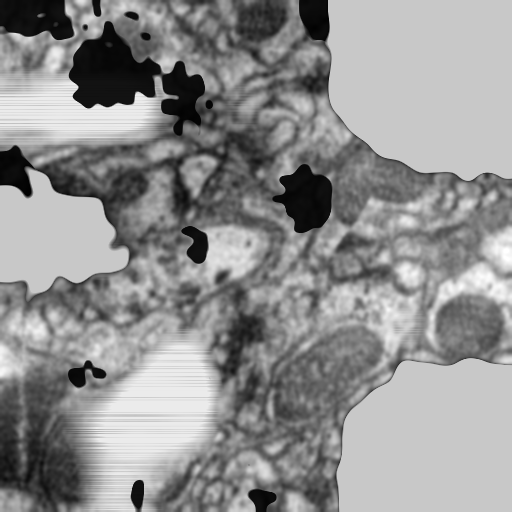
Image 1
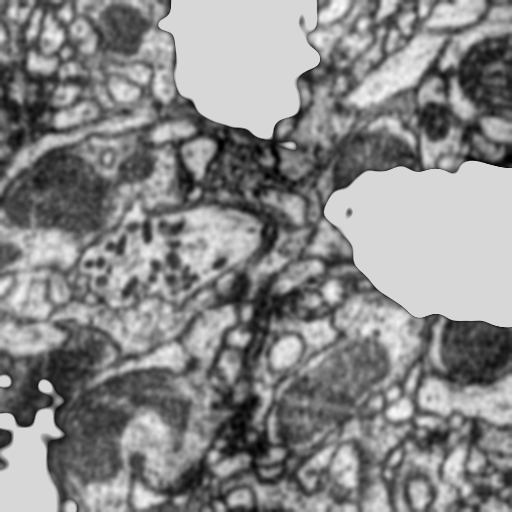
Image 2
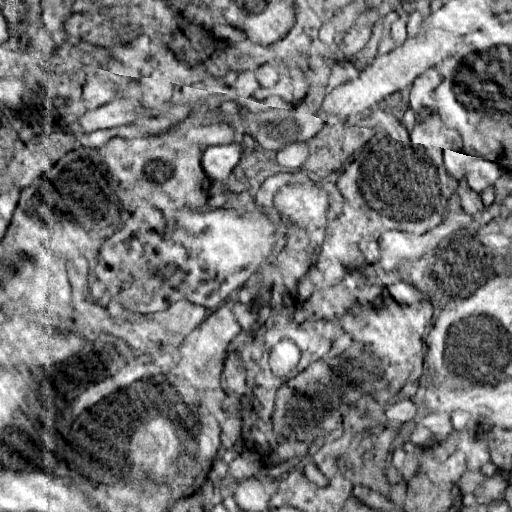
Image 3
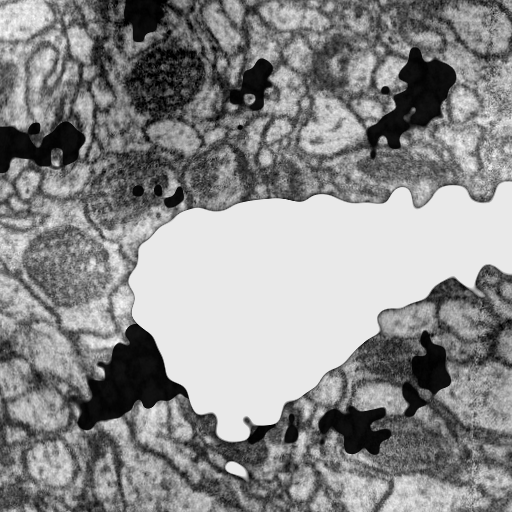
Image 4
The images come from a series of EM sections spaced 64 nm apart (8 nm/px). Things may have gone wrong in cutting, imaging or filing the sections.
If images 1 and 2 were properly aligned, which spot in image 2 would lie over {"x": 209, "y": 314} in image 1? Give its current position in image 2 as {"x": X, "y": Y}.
{"x": 204, "y": 300}

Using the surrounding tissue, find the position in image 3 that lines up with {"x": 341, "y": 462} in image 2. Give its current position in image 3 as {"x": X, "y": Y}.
{"x": 346, "y": 458}

